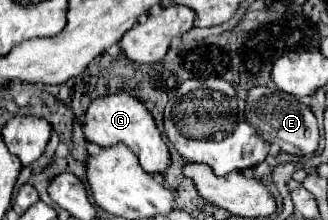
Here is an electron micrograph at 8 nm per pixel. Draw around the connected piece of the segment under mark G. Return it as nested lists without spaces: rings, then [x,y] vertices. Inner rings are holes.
[[[114,93],[98,97],[90,103],[84,115],[82,125],[84,137],[96,145],[114,145],[116,141],[124,141],[130,151],[138,157],[138,163],[148,173],[160,173],[170,165],[170,155],[166,151],[166,143],[162,141],[162,135],[154,123],[154,117],[148,113],[148,109],[132,95],[128,93]]]

